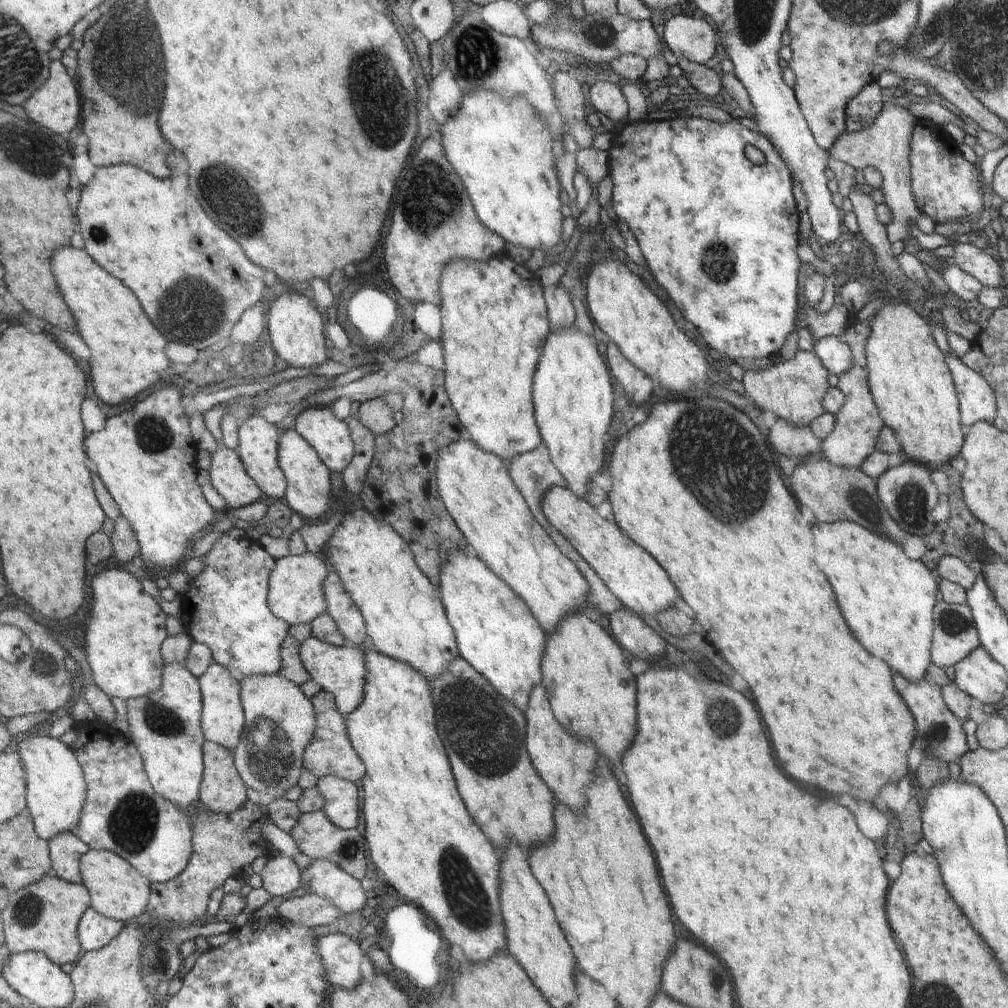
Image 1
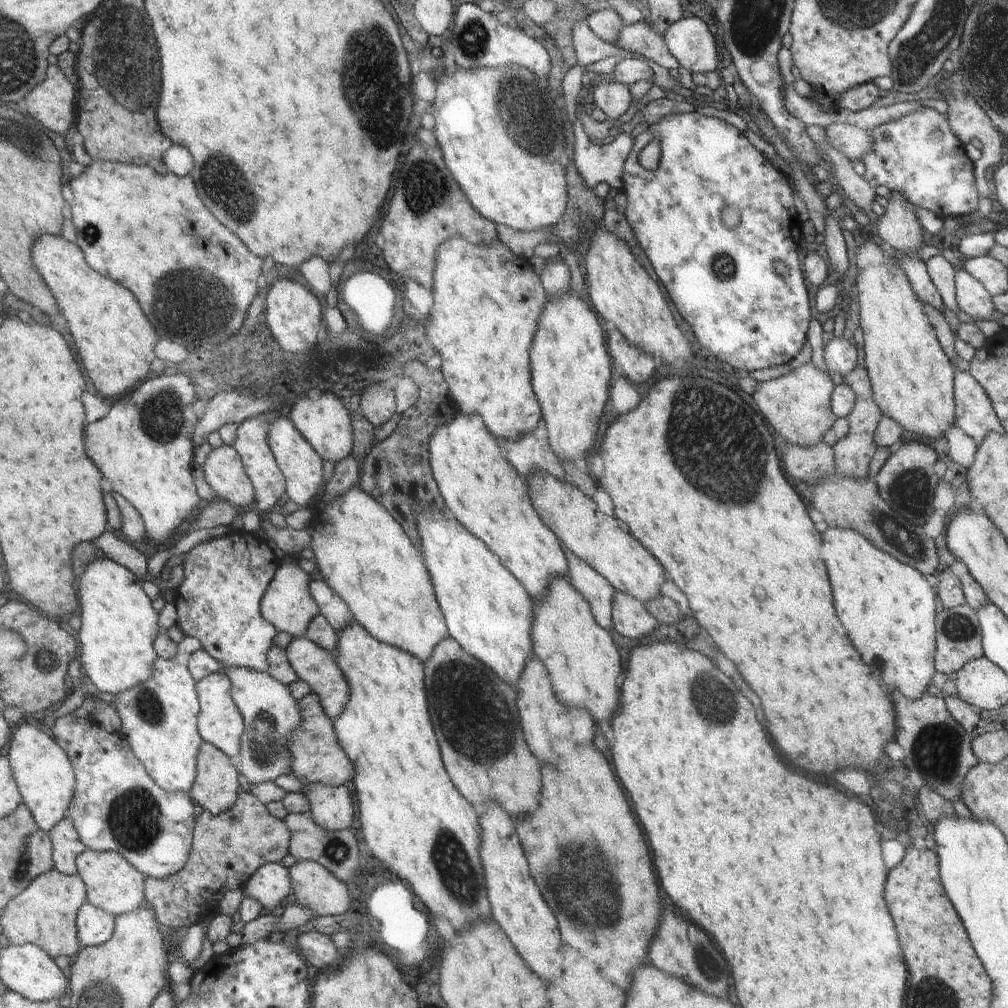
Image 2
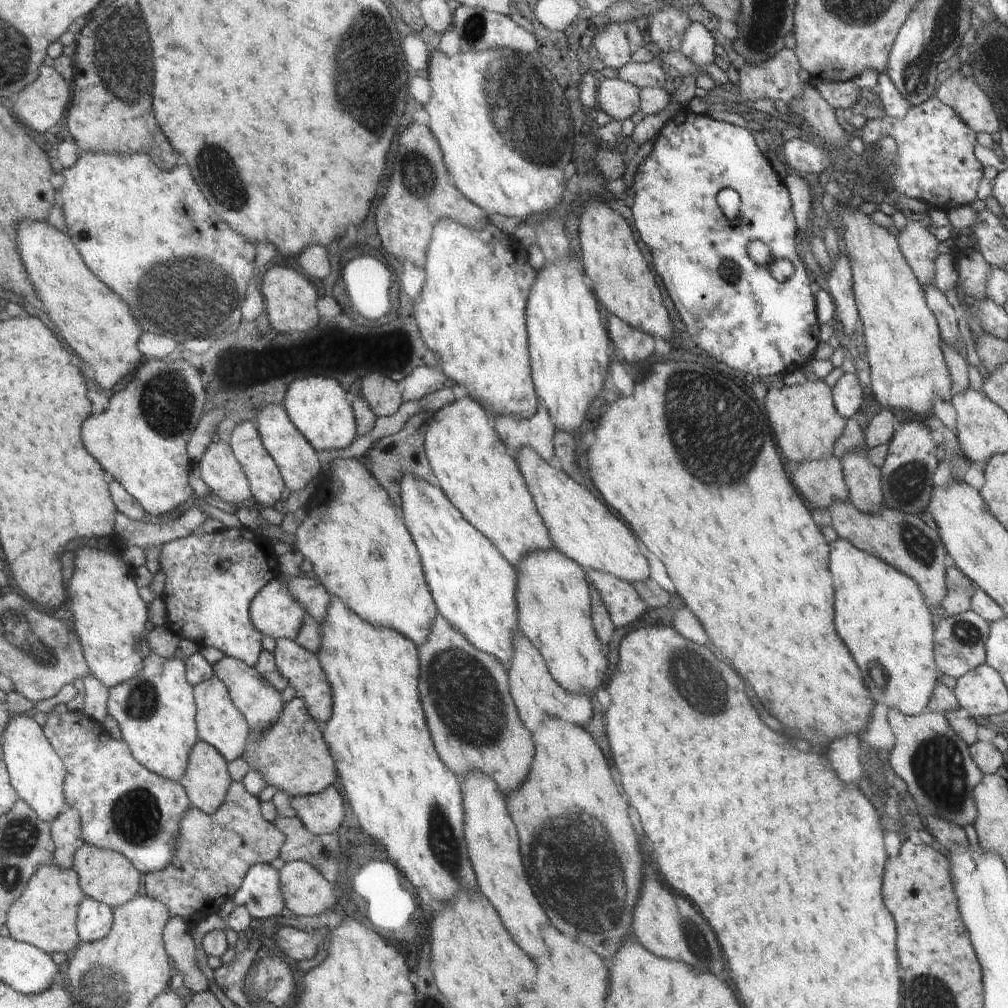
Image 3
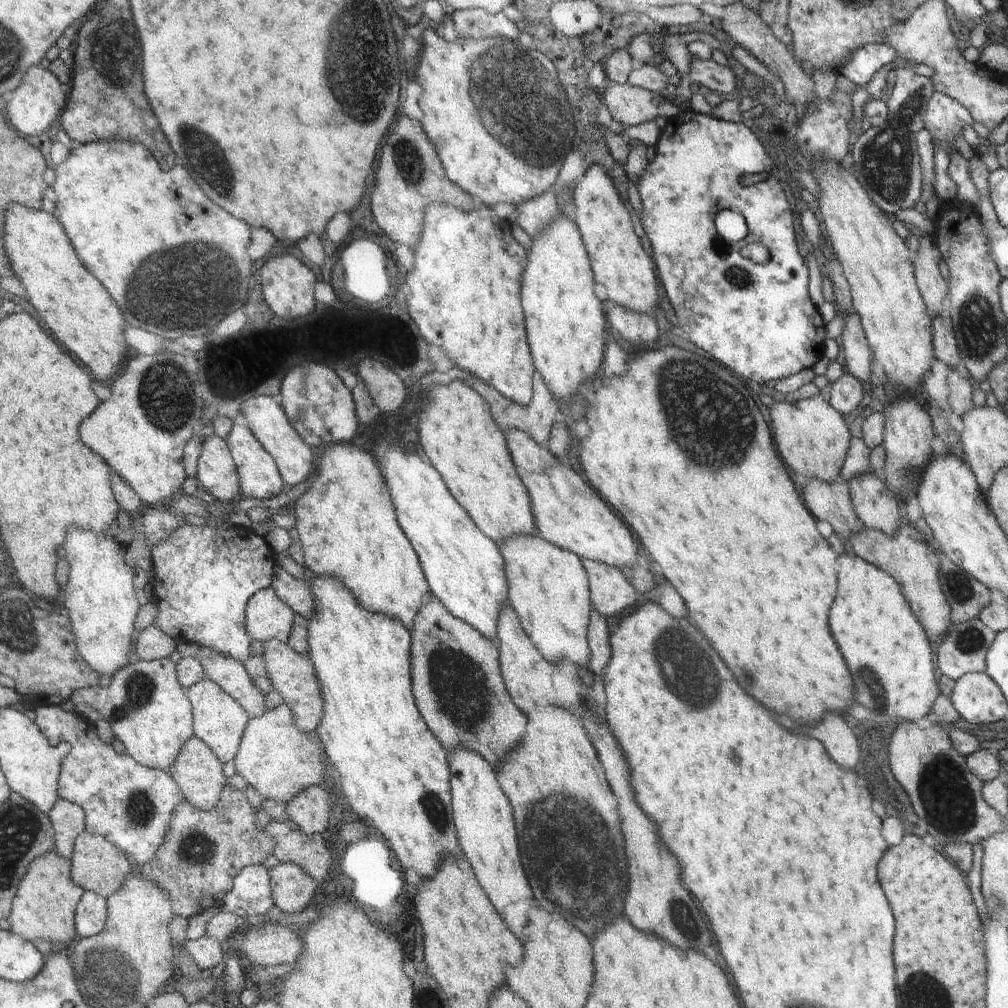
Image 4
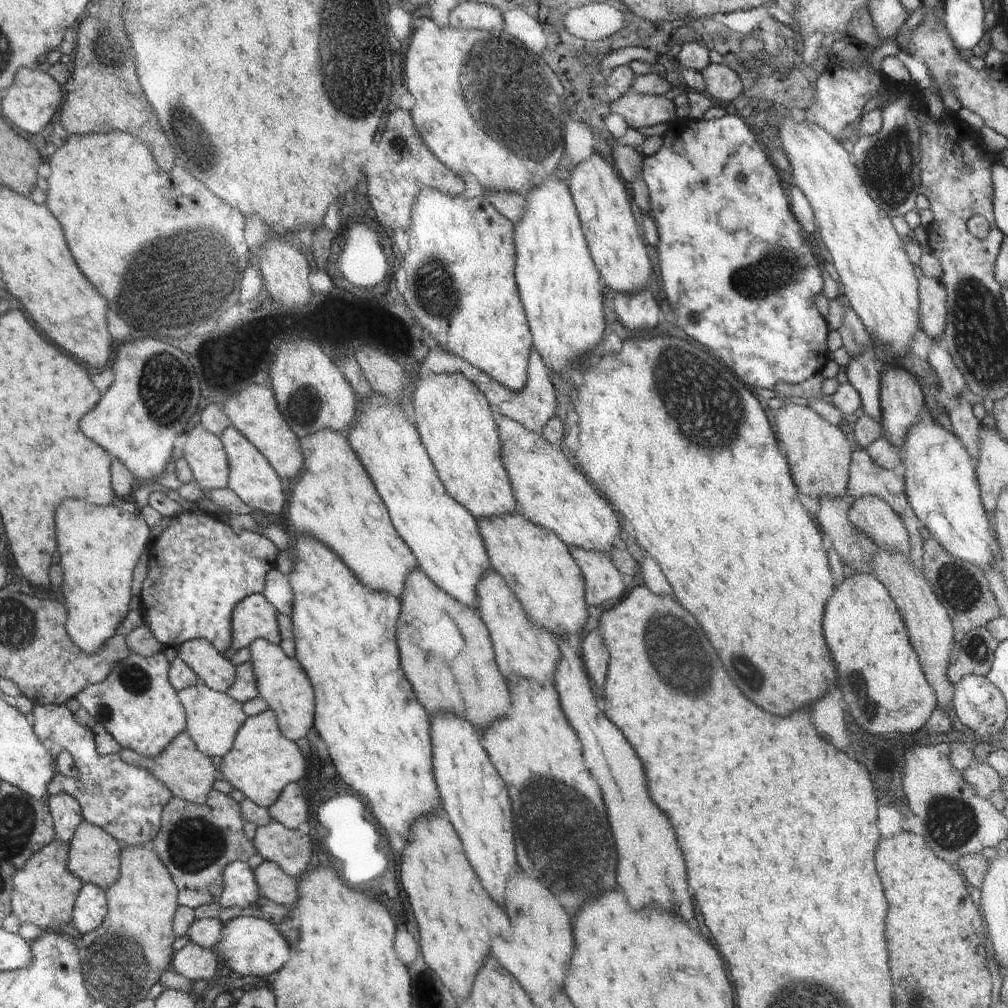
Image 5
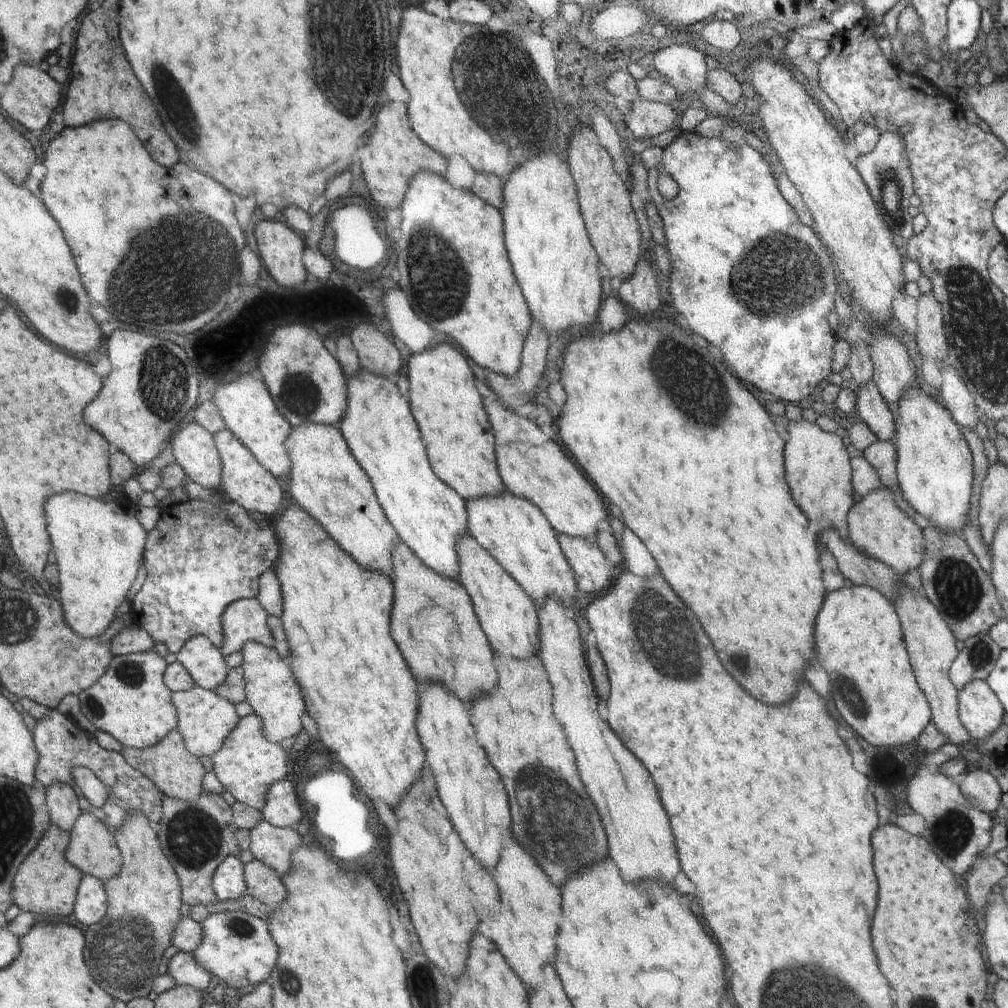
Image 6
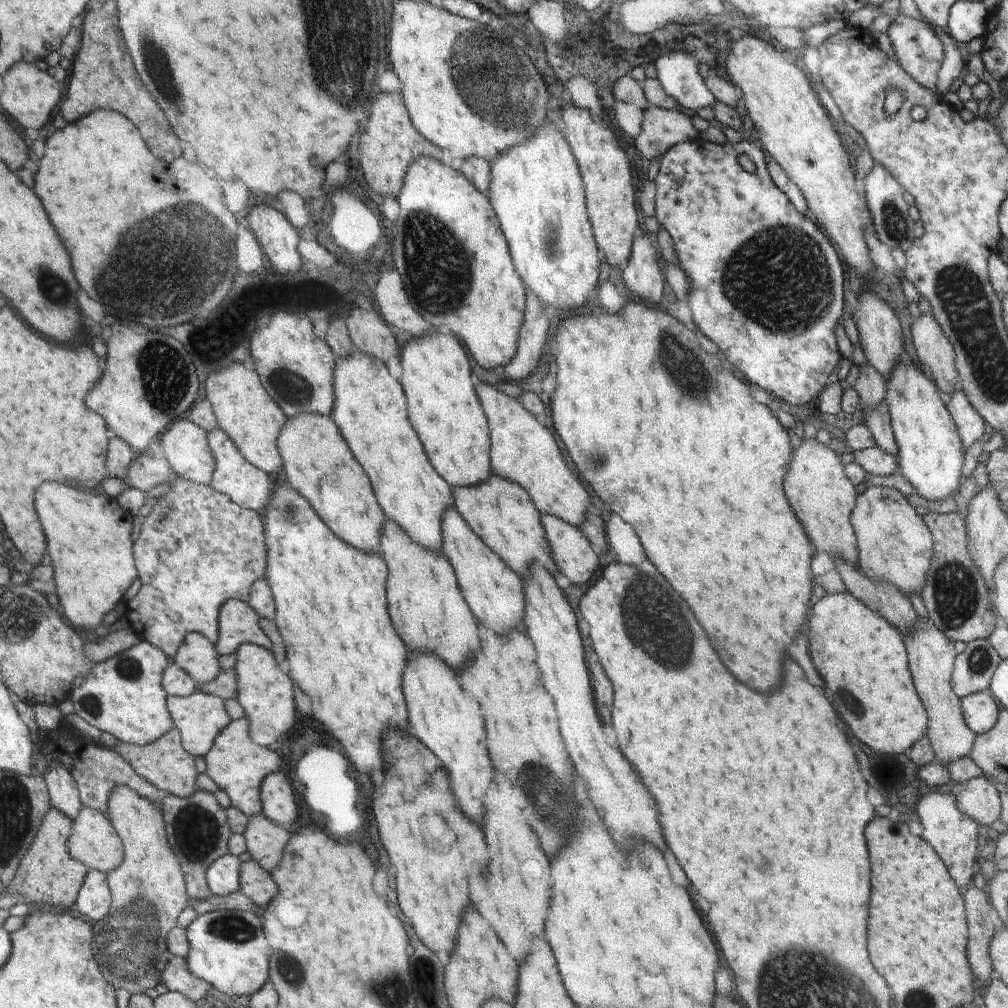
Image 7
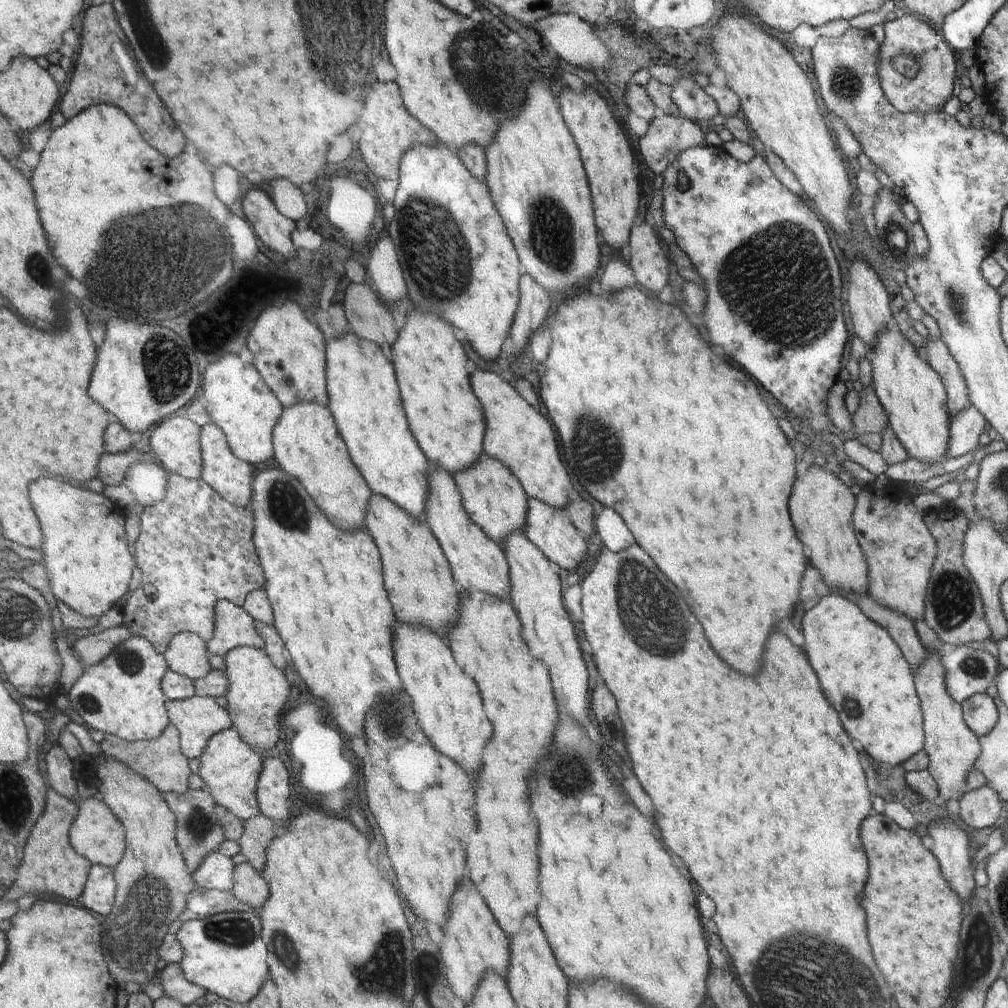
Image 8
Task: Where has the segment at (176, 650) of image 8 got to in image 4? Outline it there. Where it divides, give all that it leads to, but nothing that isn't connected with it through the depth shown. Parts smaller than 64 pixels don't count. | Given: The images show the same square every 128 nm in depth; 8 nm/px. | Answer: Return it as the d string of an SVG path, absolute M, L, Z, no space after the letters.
M179 642L178 651L183 658L198 656L204 666L208 677L222 685L226 692L238 700L249 714L250 719L262 716L268 712L266 708L266 695L256 682L246 672L245 664L234 657L222 656L214 647L206 647L196 642Z

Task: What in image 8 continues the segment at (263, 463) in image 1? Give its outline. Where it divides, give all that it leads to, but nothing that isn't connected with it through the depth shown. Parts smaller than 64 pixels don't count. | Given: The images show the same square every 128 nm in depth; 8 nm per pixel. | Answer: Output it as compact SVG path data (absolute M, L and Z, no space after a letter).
M212 422L207 424L202 430L202 448L204 451L204 474L202 478L213 485L226 500L237 504L239 507L248 507L252 500L252 480L254 480L254 470L248 462L240 460L239 456L234 454L230 446L226 431L221 426Z

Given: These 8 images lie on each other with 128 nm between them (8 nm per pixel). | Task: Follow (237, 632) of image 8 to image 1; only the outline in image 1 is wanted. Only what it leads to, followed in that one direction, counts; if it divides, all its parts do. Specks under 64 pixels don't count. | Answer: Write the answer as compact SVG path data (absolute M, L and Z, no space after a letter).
M308 551L304 556L289 555L278 559L272 578L269 579L269 608L281 620L288 621L290 626L312 623L328 611L322 584L325 584L329 570L329 565L322 555L314 555Z

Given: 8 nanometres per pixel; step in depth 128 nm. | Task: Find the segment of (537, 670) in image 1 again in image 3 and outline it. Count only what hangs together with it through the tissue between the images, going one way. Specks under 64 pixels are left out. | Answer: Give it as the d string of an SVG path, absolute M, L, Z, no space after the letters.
M406 472L400 488L400 515L417 545L437 611L458 628L474 648L502 662L509 662L514 655L512 638L519 630L516 569L489 537L478 532L458 512L440 486L428 484Z

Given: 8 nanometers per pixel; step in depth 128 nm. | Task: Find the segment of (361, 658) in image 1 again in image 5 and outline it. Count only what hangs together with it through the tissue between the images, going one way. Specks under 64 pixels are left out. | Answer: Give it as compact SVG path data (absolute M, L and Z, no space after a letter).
M258 639L249 647L254 665L255 676L258 680L259 696L268 703L268 708L275 711L278 716L279 727L289 740L298 741L309 735L314 715L313 684L305 672L305 668L295 657L290 657L280 645L270 641Z

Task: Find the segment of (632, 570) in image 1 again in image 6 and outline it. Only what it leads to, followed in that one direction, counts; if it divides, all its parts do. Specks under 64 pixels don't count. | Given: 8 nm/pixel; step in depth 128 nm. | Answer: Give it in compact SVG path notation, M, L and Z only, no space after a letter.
M486 397L486 412L490 414L490 424L497 436L498 464L502 464L498 466L498 472L504 487L514 496L536 504L557 533L594 539L602 520L606 520L604 502L594 486L578 472L574 462L566 458L560 446L552 442L533 420L520 416L500 400Z

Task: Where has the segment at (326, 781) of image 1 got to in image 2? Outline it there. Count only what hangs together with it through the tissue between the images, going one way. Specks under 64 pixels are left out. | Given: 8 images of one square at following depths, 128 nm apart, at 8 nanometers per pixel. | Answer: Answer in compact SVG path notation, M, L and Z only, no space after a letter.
M303 784L300 793L310 802L310 814L318 826L331 831L352 829L354 804L348 787L326 786L325 784Z

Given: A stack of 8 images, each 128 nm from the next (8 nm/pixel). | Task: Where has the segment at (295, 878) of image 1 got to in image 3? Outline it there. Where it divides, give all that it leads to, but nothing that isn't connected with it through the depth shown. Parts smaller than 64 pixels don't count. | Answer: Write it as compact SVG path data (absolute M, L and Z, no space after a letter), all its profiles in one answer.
M257 863L250 868L234 898L237 906L245 906L253 918L279 916L285 909L280 890L279 870L271 863Z

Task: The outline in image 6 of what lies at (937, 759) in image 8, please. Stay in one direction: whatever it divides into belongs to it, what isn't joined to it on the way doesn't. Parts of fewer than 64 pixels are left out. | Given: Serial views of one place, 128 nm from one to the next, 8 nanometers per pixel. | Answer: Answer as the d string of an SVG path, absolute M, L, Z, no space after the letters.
M905 583L902 592L894 598L894 604L897 605L896 611L900 617L910 664L914 668L914 676L917 676L922 692L926 692L926 698L933 711L934 726L940 730L940 734L946 736L945 744L959 747L966 742L972 742L969 730L958 720L958 710L956 710L958 690L948 678L948 670L951 670L950 664L956 662L954 658L958 654L956 640L952 636L949 624L946 624L938 608L926 598L924 592L919 593Z

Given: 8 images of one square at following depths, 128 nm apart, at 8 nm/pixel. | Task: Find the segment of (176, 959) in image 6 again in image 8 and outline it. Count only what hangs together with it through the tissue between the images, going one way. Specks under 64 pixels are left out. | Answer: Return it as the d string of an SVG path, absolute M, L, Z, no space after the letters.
M167 963L163 967L163 975L158 981L162 982L166 994L178 998L187 1007L192 1006L194 1002L204 1003L206 1001L209 990L188 980L183 963Z

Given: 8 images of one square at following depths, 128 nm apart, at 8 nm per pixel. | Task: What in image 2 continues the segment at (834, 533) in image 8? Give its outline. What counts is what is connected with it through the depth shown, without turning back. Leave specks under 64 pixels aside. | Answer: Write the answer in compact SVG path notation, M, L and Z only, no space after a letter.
M811 362L790 370L786 376L769 381L759 382L752 394L758 410L766 416L770 426L774 428L788 444L794 446L814 446L822 442L822 436L834 428L832 396L835 384L829 371L818 370Z

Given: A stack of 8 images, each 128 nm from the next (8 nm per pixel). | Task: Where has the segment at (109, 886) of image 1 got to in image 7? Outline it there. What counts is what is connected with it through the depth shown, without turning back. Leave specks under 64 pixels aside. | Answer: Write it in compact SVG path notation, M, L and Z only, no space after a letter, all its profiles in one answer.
M84 807L75 820L69 842L70 852L76 860L106 874L120 868L126 860L124 840L108 816L102 810Z

